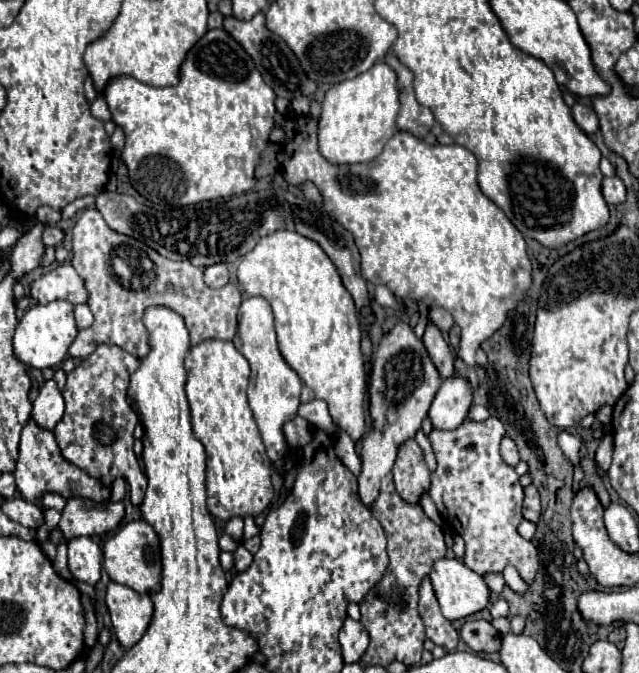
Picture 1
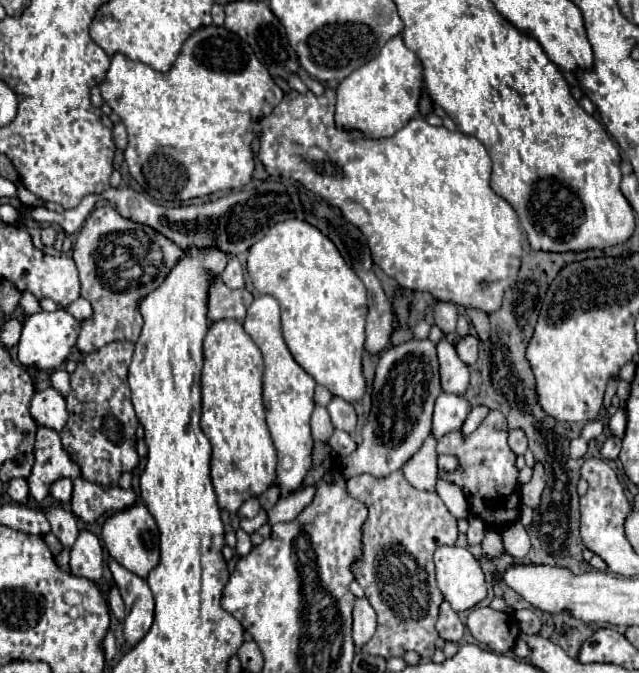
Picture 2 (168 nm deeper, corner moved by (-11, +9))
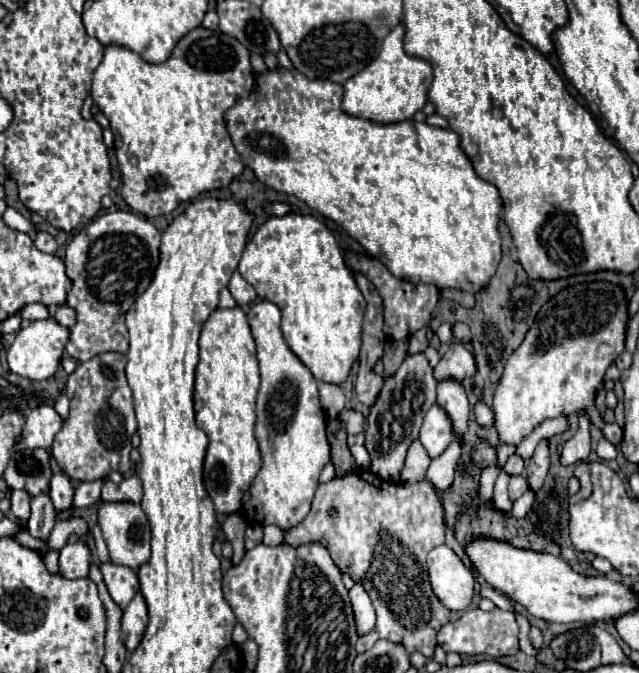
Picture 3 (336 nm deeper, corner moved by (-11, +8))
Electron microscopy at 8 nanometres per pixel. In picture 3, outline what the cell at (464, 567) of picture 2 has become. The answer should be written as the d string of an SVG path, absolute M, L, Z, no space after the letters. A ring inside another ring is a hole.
M447 545L427 555L427 573L437 599L451 611L465 611L475 593L475 577Z

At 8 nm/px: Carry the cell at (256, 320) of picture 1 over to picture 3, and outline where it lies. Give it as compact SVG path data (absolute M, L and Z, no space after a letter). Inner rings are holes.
M257 301L247 311L251 333L257 343L257 361L261 387L257 395L255 437L261 453L261 469L249 485L249 499L243 501L245 519L253 525L295 527L307 517L319 475L331 461L327 441L327 417L319 403L317 381L313 373L287 347L281 333L281 311L271 301Z

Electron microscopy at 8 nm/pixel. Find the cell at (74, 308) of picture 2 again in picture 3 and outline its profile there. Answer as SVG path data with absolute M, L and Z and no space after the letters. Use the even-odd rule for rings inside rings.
M61 305L57 309L57 313L53 315L53 319L59 321L59 325L63 325L63 327L71 327L75 323L75 311L71 307L67 307L67 305Z

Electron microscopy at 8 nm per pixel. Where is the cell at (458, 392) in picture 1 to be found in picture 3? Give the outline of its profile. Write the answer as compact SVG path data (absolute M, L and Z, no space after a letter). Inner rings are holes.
M433 405L427 411L423 425L421 425L421 431L419 431L419 441L425 447L429 457L439 457L453 441L451 421L439 405Z

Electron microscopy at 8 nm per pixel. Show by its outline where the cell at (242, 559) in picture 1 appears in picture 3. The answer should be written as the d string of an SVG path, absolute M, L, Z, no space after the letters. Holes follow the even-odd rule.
M229 515L225 519L225 523L221 525L227 541L231 543L233 547L233 565L239 565L239 561L243 559L243 553L245 553L245 547L243 547L243 537L245 537L245 521L239 517L239 515Z

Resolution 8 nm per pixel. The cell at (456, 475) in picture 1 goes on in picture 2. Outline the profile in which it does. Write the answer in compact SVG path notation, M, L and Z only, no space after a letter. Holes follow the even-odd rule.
M489 412L489 416L481 422L481 426L465 436L461 430L449 432L437 444L439 454L451 454L459 460L459 466L451 472L445 472L443 478L451 484L457 484L463 490L465 500L475 516L479 516L485 524L495 522L493 526L503 528L507 522L519 520L519 470L515 468L515 452L511 452L507 444L507 418L501 412Z

